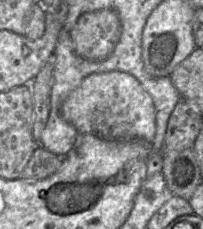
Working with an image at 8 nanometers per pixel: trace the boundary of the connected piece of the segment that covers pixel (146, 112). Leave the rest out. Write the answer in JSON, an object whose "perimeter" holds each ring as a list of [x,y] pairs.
{"perimeter":[[[121,71],[93,73],[85,77],[64,99],[61,115],[78,133],[92,134],[104,140],[139,136],[152,142],[156,132],[152,98],[133,75]]]}

